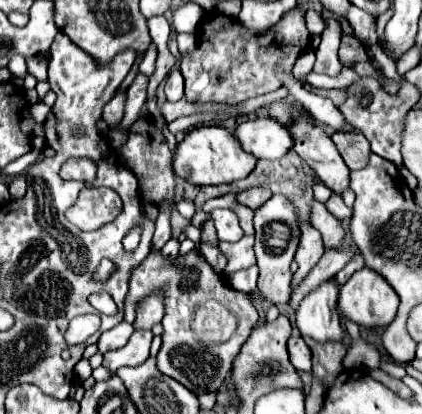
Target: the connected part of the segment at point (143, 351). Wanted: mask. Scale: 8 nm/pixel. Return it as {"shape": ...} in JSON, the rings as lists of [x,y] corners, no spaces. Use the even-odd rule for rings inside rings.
{"shape":[[[135,330],[131,334],[129,342],[123,348],[103,354],[103,358],[105,358],[103,366],[117,372],[117,368],[121,368],[121,366],[139,366],[139,364],[143,364],[149,358],[151,340],[153,340],[151,330]]]}

